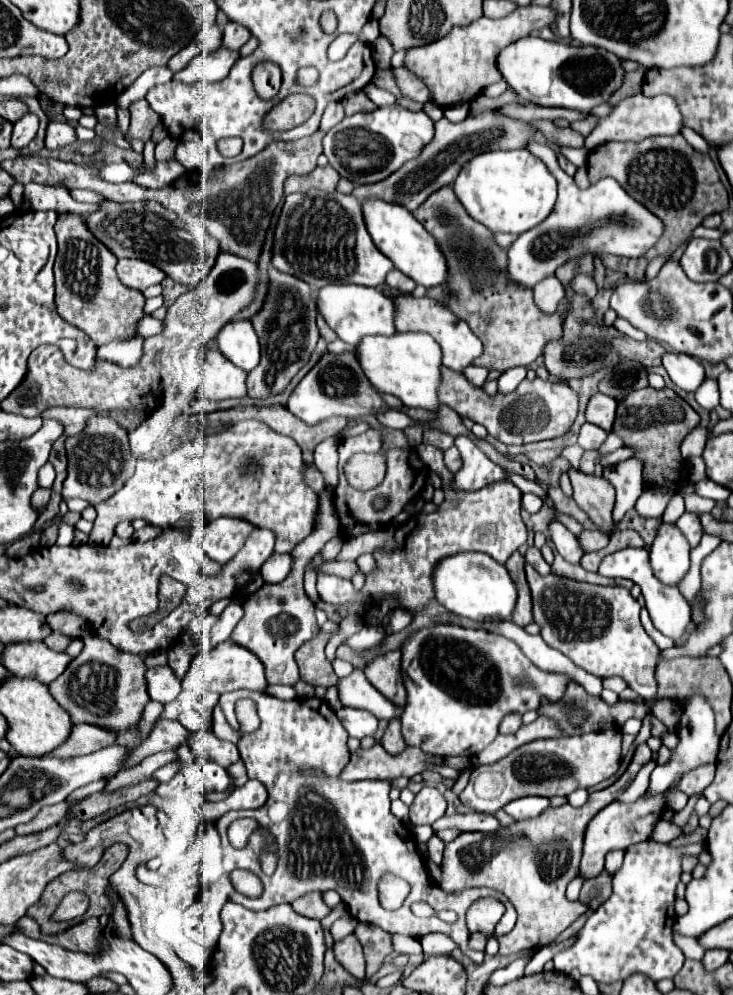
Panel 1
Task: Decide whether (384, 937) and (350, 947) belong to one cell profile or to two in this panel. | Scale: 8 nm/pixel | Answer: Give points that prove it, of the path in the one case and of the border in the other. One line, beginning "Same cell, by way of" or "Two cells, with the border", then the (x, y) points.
Two cells, with the border (354, 933), (358, 937), (358, 940), (363, 944), (363, 951), (367, 962), (365, 969), (365, 978)

